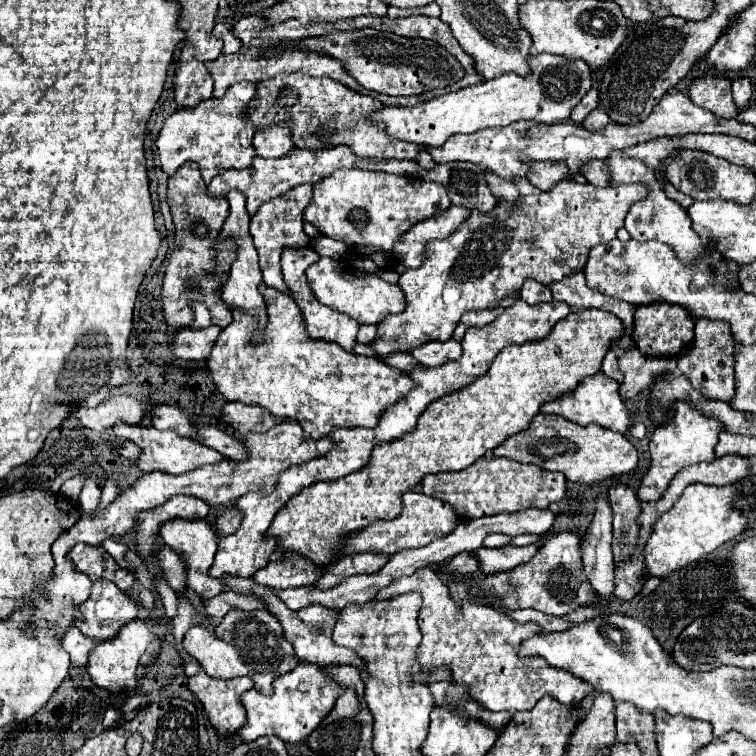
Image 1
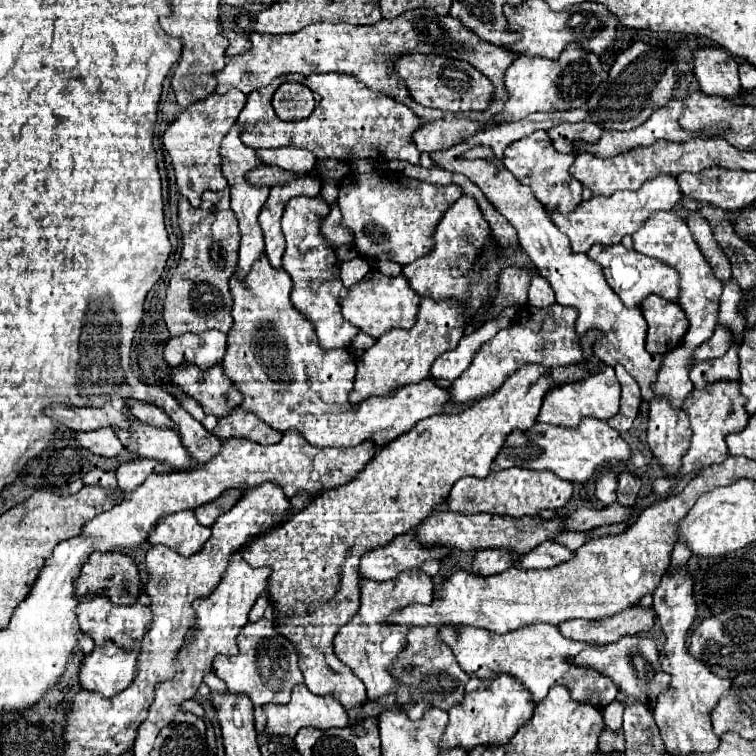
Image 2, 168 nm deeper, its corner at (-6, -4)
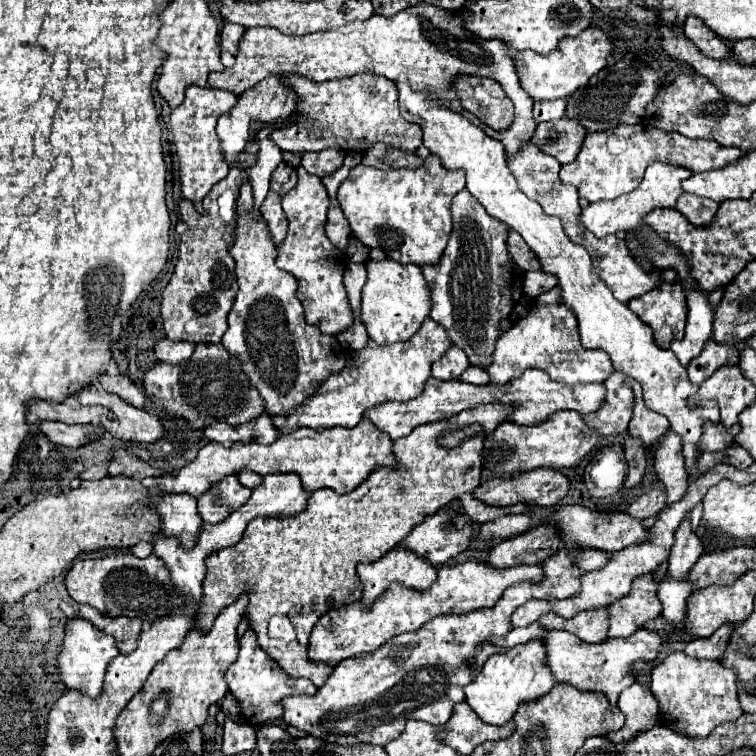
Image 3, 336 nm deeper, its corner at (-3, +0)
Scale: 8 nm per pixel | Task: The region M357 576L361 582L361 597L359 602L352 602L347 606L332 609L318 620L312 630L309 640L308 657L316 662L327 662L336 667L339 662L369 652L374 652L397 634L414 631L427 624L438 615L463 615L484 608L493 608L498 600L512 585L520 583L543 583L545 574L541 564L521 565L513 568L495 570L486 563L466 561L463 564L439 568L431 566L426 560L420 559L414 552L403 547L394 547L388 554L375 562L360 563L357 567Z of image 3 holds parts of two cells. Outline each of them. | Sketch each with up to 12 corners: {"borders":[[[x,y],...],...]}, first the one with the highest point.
{"borders":[[[394,547],[360,563],[360,602],[371,607],[393,586],[424,592],[437,568]],[[541,564],[437,568],[424,592],[393,586],[318,620],[308,657],[336,667],[438,615],[493,608]]]}

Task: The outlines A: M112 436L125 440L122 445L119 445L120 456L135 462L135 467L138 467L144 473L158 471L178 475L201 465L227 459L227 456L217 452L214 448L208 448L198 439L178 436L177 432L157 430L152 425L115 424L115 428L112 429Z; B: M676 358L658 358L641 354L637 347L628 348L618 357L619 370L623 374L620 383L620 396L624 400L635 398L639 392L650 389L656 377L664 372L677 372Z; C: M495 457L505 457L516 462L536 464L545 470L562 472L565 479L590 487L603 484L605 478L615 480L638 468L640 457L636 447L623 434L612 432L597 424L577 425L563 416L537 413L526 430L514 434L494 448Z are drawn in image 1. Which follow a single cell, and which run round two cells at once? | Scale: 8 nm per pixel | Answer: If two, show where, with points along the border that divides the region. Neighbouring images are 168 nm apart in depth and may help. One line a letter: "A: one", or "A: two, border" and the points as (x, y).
A: two, border (125, 440), (132, 441), (139, 449), (136, 461)
B: one
C: one

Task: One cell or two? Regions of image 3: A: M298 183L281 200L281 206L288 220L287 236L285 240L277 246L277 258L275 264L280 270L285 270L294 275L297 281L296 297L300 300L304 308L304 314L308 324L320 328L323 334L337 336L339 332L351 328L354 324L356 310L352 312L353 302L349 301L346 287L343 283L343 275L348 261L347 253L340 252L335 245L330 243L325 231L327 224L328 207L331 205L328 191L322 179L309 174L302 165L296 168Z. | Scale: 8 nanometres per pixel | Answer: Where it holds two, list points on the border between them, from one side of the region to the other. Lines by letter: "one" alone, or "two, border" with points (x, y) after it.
A: one

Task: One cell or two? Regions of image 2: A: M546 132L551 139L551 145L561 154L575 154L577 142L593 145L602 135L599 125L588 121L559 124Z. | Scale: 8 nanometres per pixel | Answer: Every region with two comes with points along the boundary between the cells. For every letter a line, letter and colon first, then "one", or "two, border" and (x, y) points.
A: one

